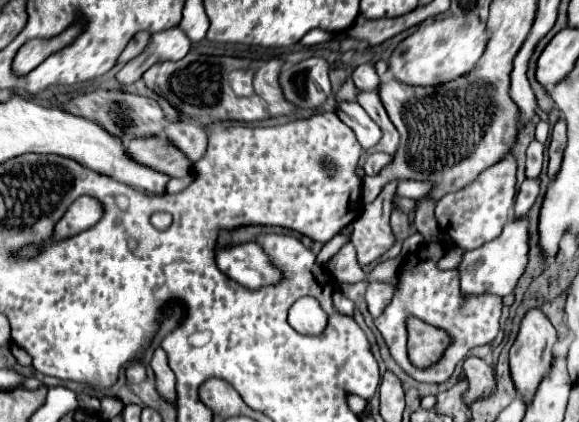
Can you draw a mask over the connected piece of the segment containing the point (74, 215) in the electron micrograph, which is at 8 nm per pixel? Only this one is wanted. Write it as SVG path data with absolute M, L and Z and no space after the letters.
M79 197L67 209L66 213L55 225L53 239L69 239L89 227L93 227L103 215L99 201L93 197Z

